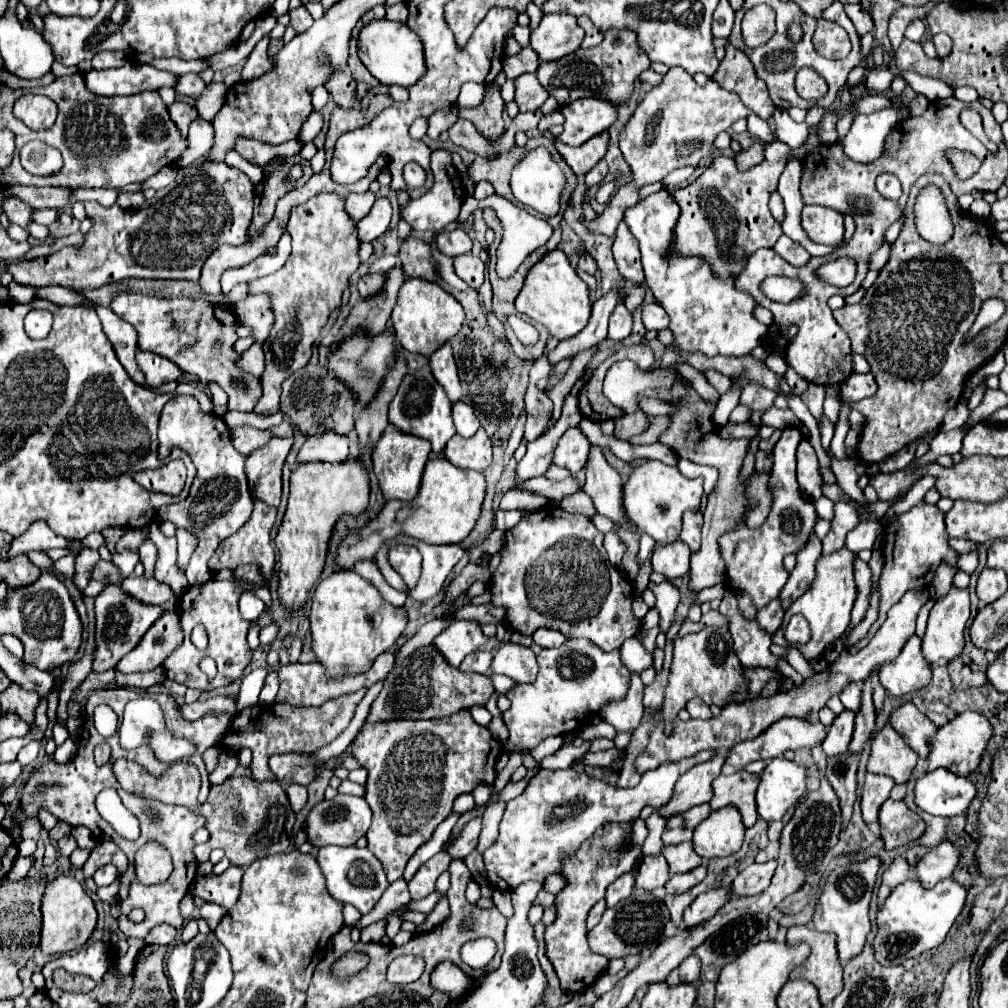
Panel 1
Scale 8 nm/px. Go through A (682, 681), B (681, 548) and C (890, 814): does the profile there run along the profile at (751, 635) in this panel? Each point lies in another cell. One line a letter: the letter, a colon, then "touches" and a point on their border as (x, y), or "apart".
A: touches (731, 638)
B: apart
C: apart

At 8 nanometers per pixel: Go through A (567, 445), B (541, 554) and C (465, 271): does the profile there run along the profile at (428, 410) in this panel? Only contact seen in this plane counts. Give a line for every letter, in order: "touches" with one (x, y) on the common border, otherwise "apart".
A: apart
B: apart
C: apart

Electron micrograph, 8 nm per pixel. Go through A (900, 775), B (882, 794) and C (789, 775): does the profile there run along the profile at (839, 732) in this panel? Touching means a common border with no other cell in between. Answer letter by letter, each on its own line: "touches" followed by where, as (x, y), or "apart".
A: apart
B: apart
C: apart

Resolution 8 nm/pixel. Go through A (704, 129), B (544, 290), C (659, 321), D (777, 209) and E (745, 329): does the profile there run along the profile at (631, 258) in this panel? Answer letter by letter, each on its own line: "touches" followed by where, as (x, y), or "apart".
A: touches (616, 228)
B: apart
C: apart
D: apart
E: touches (638, 247)

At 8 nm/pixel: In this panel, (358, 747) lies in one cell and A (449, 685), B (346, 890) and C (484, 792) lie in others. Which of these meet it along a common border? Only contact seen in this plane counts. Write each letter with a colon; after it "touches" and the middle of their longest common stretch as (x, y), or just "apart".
A: touches (417, 719)
B: touches (380, 863)
C: touches (479, 784)

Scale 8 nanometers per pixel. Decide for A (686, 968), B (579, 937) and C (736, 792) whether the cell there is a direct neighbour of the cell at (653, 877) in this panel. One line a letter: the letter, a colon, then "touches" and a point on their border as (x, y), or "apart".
A: apart
B: touches (637, 863)
C: apart

